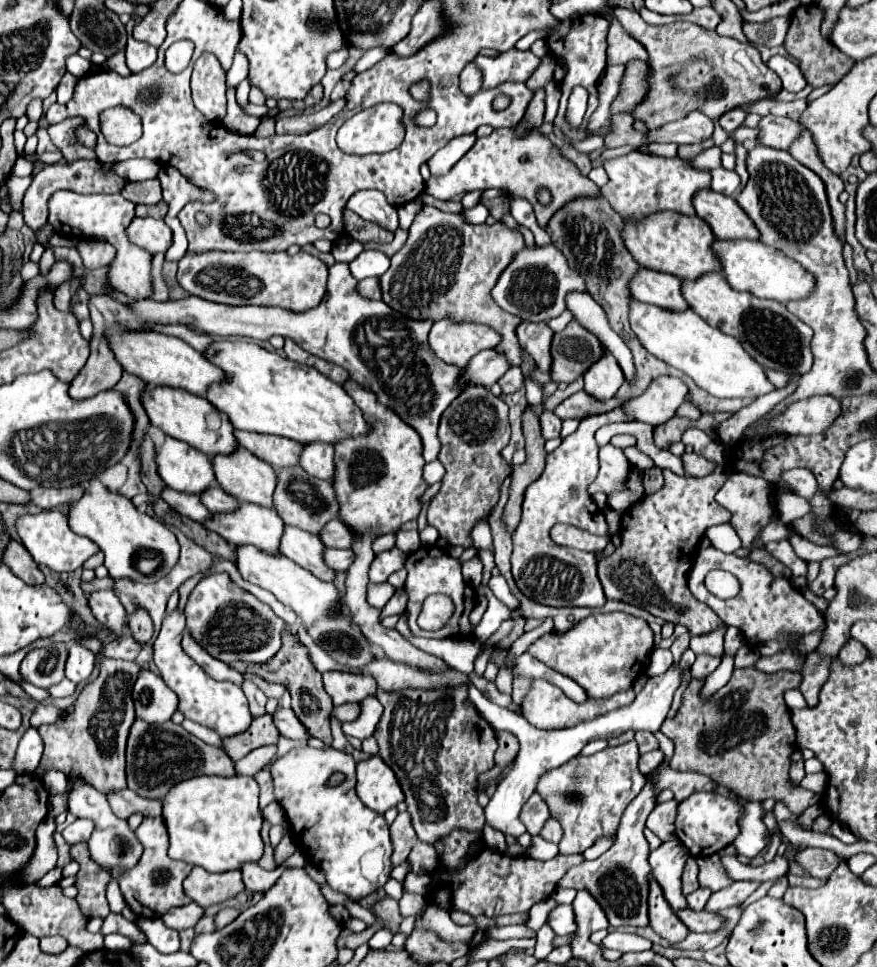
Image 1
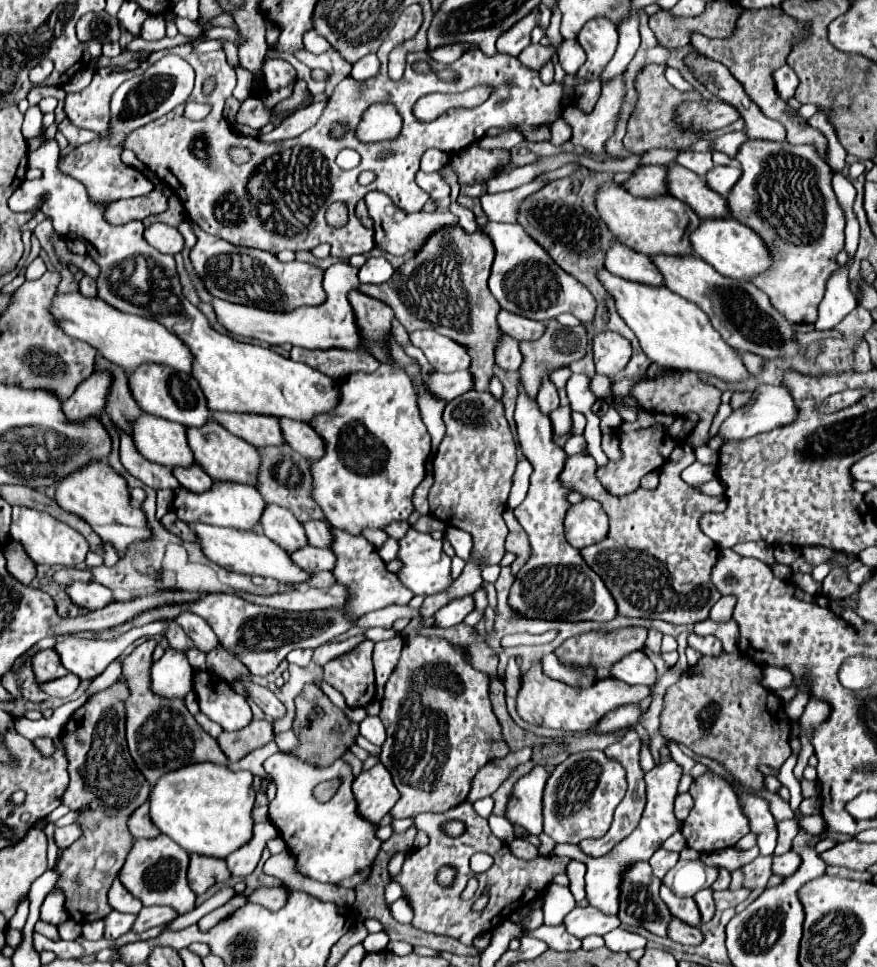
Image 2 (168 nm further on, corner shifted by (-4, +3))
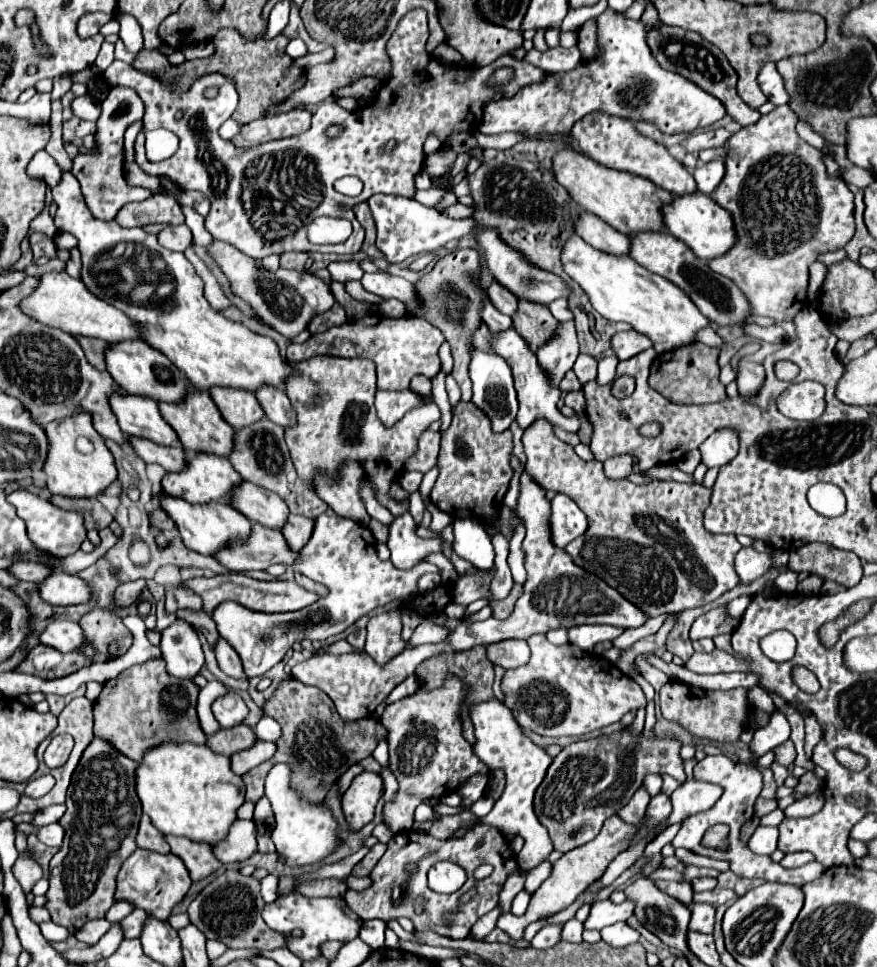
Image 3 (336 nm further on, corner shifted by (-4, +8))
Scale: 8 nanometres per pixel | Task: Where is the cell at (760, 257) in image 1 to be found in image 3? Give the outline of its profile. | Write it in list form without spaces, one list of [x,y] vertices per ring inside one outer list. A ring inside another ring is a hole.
[[[692,193],[692,195],[682,195],[674,197],[670,205],[666,205],[664,211],[664,223],[668,233],[672,233],[676,239],[684,241],[696,257],[704,261],[712,261],[716,257],[722,257],[734,247],[736,233],[734,233],[734,221],[726,209],[722,209],[714,199],[702,195],[702,193]]]

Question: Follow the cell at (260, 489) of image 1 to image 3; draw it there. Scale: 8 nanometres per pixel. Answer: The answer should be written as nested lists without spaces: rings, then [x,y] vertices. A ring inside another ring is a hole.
[[[190,387],[188,397],[180,405],[170,405],[170,403],[160,403],[160,413],[162,417],[174,427],[174,431],[180,437],[182,447],[190,453],[208,453],[208,455],[220,455],[220,457],[230,457],[230,449],[234,447],[234,429],[228,425],[222,415],[218,413],[218,407],[210,399],[208,391],[198,391]]]

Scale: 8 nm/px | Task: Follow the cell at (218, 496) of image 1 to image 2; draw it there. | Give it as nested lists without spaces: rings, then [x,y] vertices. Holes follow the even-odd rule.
[[[192,464],[192,466],[188,466],[188,468],[180,468],[180,466],[176,466],[176,468],[172,468],[172,474],[174,474],[174,478],[184,486],[184,488],[188,488],[188,490],[192,490],[192,492],[204,492],[204,490],[208,490],[210,486],[212,486],[212,478],[198,466],[198,464]]]

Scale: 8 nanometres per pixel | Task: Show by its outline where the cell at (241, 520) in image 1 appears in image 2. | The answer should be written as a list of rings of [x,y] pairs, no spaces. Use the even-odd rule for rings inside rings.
[[[214,480],[212,486],[202,494],[194,494],[186,488],[174,490],[174,510],[176,510],[178,518],[186,524],[206,522],[206,524],[214,524],[214,526],[252,530],[262,514],[262,504],[266,504],[266,502],[262,500],[262,496],[258,494],[258,490],[254,486],[246,486],[246,484],[238,484],[238,482]]]

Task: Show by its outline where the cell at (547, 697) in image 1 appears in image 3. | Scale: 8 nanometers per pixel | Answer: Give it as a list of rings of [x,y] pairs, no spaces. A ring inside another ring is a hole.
[[[532,635],[528,639],[530,645],[530,661],[522,667],[508,669],[504,679],[502,679],[502,691],[506,695],[506,707],[512,711],[516,717],[518,725],[538,733],[538,735],[550,735],[550,737],[562,737],[562,735],[584,735],[596,729],[602,729],[610,723],[620,721],[628,711],[632,709],[642,709],[646,707],[644,693],[640,685],[624,675],[614,663],[610,663],[604,657],[598,657],[594,653],[582,653],[572,643],[566,645],[552,645],[544,635]]]

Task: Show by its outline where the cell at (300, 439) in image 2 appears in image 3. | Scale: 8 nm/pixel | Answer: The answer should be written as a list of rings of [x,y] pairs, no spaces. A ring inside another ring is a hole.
[[[262,387],[256,391],[256,397],[266,413],[266,417],[270,421],[274,421],[276,425],[288,429],[294,427],[296,421],[296,413],[290,405],[290,399],[286,397],[284,389],[276,389],[276,387]]]

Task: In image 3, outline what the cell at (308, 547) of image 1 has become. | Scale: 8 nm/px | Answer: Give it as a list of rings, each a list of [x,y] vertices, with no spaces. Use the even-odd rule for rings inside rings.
[[[244,481],[238,489],[234,489],[230,505],[234,505],[240,513],[244,513],[252,523],[278,531],[282,531],[282,525],[286,525],[290,515],[282,497],[248,481]]]

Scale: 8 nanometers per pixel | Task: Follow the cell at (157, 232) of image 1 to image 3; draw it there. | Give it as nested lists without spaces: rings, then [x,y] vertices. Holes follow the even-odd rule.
[[[168,225],[158,233],[158,243],[170,251],[186,251],[192,245],[192,233],[186,225]]]

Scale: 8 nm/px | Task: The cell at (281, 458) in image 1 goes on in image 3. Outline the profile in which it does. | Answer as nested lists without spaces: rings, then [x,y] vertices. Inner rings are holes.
[[[214,387],[214,389],[210,389],[210,397],[216,403],[216,407],[220,409],[222,417],[234,429],[254,425],[254,421],[262,421],[266,417],[262,407],[258,405],[258,399],[254,397],[254,393],[246,393],[242,389]]]

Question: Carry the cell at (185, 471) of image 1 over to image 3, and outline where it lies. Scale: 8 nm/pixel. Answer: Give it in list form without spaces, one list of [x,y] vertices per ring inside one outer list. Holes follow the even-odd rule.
[[[114,393],[110,397],[110,405],[118,417],[120,429],[126,435],[150,439],[156,445],[164,445],[164,447],[178,443],[178,435],[162,417],[156,401],[138,395],[122,397]]]

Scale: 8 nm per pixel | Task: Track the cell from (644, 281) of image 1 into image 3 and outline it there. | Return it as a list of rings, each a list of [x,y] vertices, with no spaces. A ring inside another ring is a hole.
[[[580,213],[580,219],[576,221],[576,233],[594,249],[602,253],[616,253],[616,255],[628,255],[630,239],[622,233],[618,233],[614,227],[610,227],[606,221],[592,213]]]

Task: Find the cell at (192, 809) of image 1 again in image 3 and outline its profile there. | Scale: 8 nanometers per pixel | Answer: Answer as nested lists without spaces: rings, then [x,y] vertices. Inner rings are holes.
[[[182,743],[182,745],[160,745],[156,749],[150,749],[142,763],[138,765],[138,783],[136,791],[142,803],[144,813],[150,817],[152,825],[162,831],[164,835],[182,835],[190,837],[192,841],[202,841],[216,845],[226,837],[230,831],[230,825],[238,819],[236,811],[244,803],[244,785],[242,777],[236,775],[230,769],[230,759],[224,755],[214,753],[206,745],[194,745],[194,743]]]

